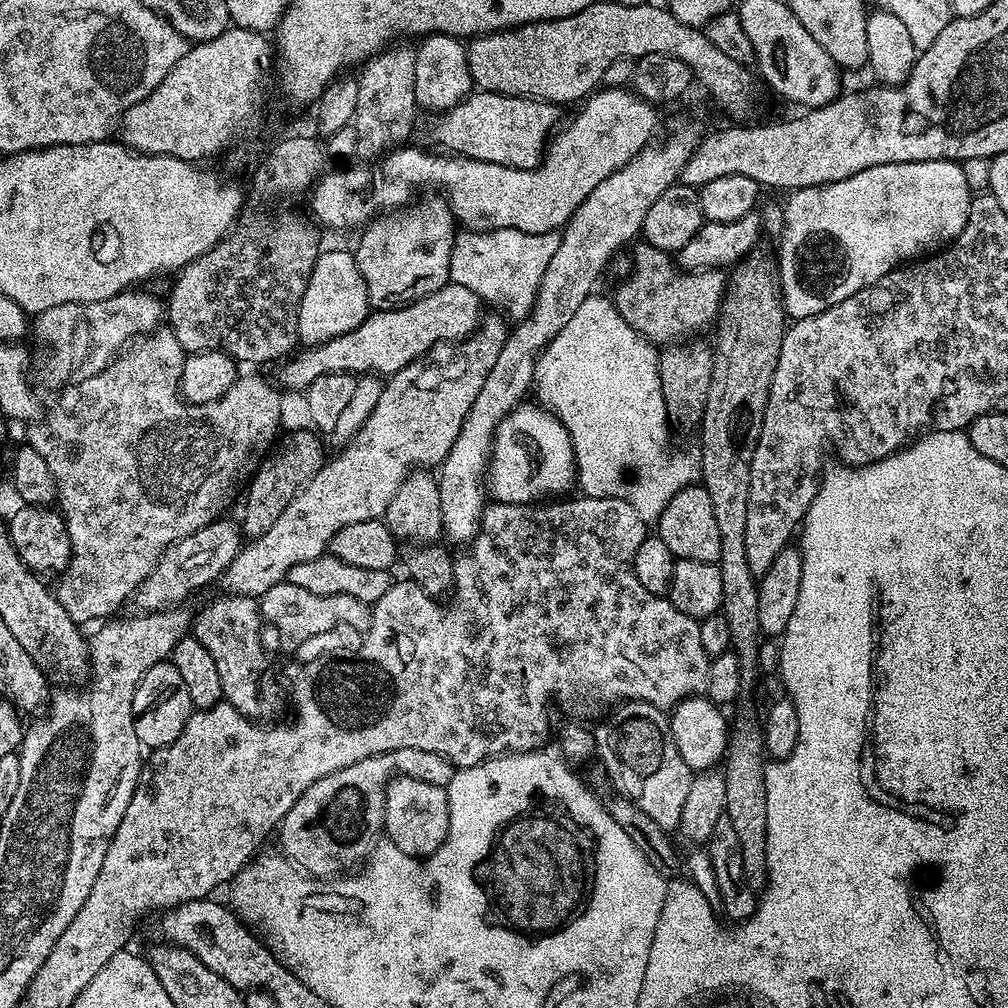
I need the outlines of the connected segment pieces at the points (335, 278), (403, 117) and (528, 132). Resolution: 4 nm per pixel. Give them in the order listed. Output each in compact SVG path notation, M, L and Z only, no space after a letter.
M340 248L334 249L333 252L321 251L306 282L306 290L302 294L298 310L296 334L299 343L309 346L330 342L331 339L354 330L369 313L366 284L362 282L355 255L351 251L343 252Z
M397 43L395 46L389 46L385 48L383 52L377 52L376 55L371 56L371 58L364 61L362 65L362 71L364 71L364 73L359 73L358 76L358 102L356 103L356 115L354 117L354 131L356 133L357 141L359 141L361 145L372 144L373 150L376 152L381 151L380 153L383 153L385 150L391 150L397 146L403 145L405 141L407 141L404 139L406 139L407 136L411 134L412 122L416 118L416 112L418 113L416 91L414 90L414 62L416 61L416 48L412 46L410 46L410 48L407 48L407 46L404 44L407 43Z
M473 90L453 108L431 117L428 136L444 147L441 149L467 156L470 160L501 164L507 168L536 168L544 159L544 149L554 129L561 123L560 112L561 105L551 104L548 100Z

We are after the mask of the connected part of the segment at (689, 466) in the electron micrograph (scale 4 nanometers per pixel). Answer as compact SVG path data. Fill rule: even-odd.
M591 294L582 306L579 306L577 313L569 318L566 326L563 326L560 333L553 337L543 351L536 359L534 394L535 399L539 401L543 407L553 413L563 422L568 431L572 444L573 454L576 456L576 479L575 483L580 484L580 492L585 496L613 496L619 500L630 502L630 506L634 506L634 510L638 510L638 514L645 522L655 522L659 520L662 510L670 502L670 498L674 498L674 494L678 494L678 490L687 488L693 483L698 476L698 460L695 455L692 456L688 452L671 452L668 449L668 432L670 433L670 421L668 411L666 410L666 402L662 398L662 382L660 381L660 352L657 345L646 339L645 336L639 336L632 327L624 321L622 314L618 314L615 303L611 299L608 300L604 296Z

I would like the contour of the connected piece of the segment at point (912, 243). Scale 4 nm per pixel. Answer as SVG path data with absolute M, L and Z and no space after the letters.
M927 160L926 162L898 162L897 164L887 164L886 166L870 166L866 170L862 170L858 174L850 174L850 178L842 178L842 182L830 182L822 187L810 186L809 188L798 188L791 193L792 196L788 200L788 205L784 208L784 229L780 232L780 252L778 251L778 267L780 269L780 295L784 298L784 311L793 321L802 318L810 318L814 314L822 314L822 310L826 310L830 306L834 306L838 302L842 302L846 298L850 298L850 294L854 294L858 290L862 290L866 286L870 286L874 282L878 282L878 278L882 278L886 273L894 268L899 268L905 262L911 262L917 258L923 257L925 254L935 253L937 250L949 245L956 239L958 234L962 234L962 226L966 226L966 218L968 211L972 205L972 197L974 190L966 182L966 174L964 173L963 163L954 160Z

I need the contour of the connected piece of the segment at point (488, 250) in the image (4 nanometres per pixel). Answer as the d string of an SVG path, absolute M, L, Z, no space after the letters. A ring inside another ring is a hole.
M517 228L461 231L450 254L448 279L476 292L485 303L501 304L508 311L509 321L523 320L535 302L544 268L558 250L560 238L559 231L530 234Z

